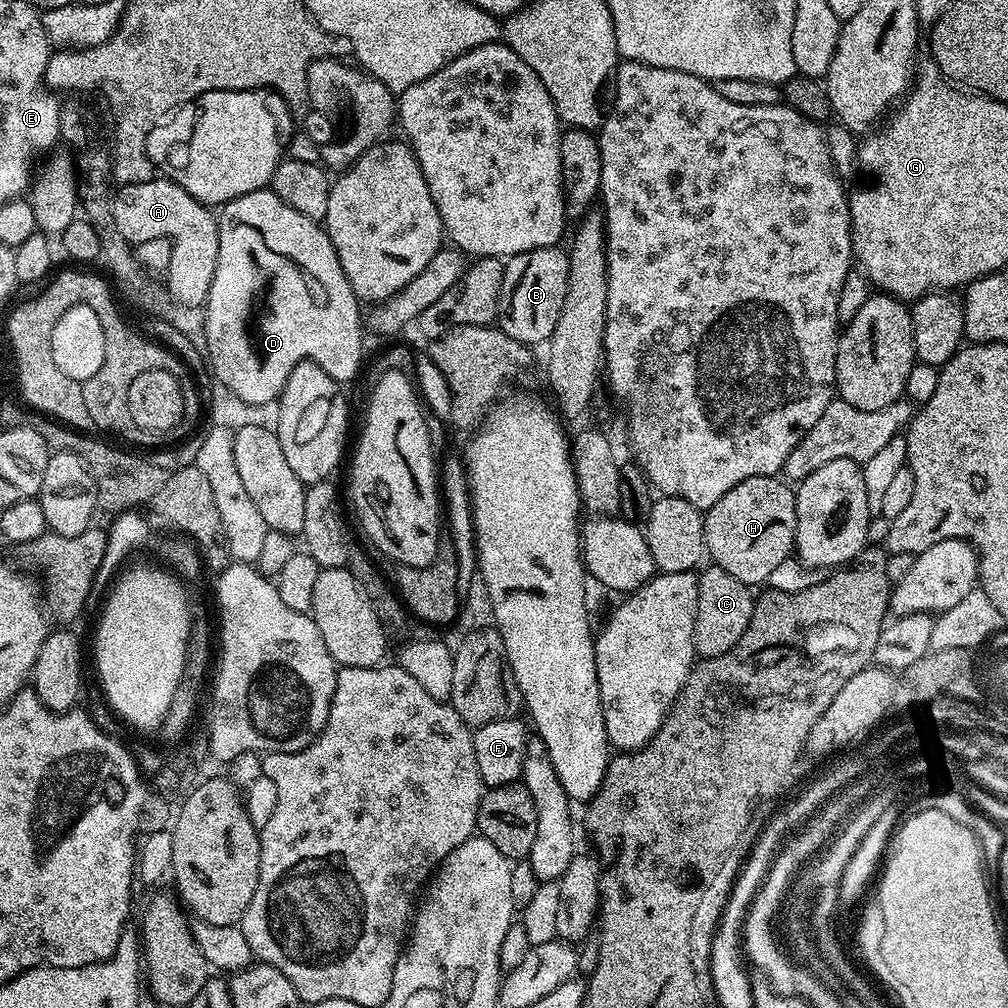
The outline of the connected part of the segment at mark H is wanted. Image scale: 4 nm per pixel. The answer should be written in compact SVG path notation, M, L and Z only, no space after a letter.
M779 475L755 476L746 478L746 482L738 482L734 490L726 490L726 494L722 494L722 498L714 502L714 506L707 508L703 517L704 546L710 560L712 556L711 563L726 570L726 574L738 578L738 582L749 586L757 586L756 584L760 583L763 585L783 560L793 555L798 526L796 493L793 485L785 482Z

